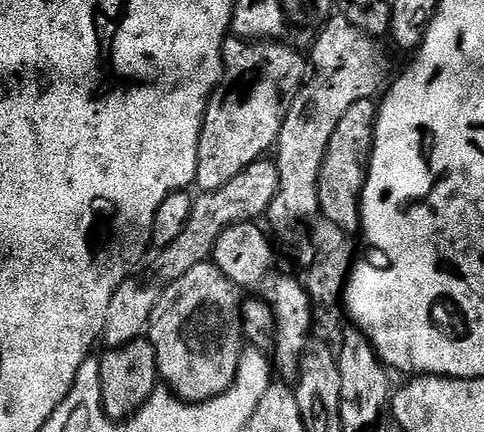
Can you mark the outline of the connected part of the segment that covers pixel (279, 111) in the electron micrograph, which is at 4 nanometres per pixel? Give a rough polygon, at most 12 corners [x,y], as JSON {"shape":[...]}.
{"shape":[[224,43],[198,139],[213,193],[273,152],[310,73],[282,43]]}

